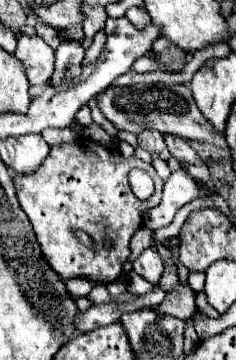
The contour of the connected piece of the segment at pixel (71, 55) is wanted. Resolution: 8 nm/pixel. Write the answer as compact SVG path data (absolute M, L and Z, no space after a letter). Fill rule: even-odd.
M68 40L68 42L62 42L56 50L56 70L54 70L54 76L52 76L52 82L50 84L56 84L56 82L62 82L64 80L64 72L74 66L74 64L80 64L84 60L84 54L86 54L86 48L80 40Z

